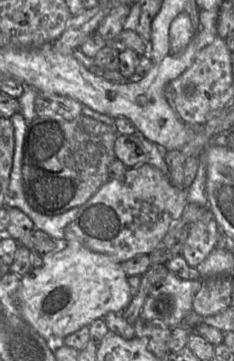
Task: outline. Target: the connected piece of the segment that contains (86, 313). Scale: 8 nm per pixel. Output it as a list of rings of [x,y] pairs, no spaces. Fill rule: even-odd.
[[[60,243],[60,250],[47,255],[41,267],[21,278],[16,292],[22,317],[46,341],[62,341],[109,312],[122,313],[132,299],[121,263],[79,243]]]

